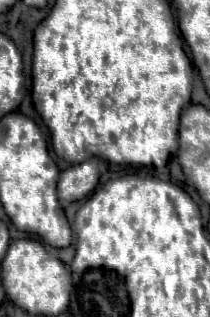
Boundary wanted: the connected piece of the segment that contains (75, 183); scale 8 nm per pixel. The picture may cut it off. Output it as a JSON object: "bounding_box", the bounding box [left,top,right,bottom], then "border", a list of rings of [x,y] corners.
{"bounding_box":[58,158,98,204],"border":[[[96,158],[74,164],[60,174],[58,200],[62,204],[84,200],[94,192],[96,184],[98,184],[98,160]]]}

